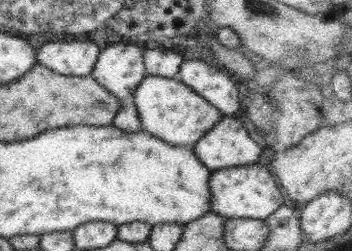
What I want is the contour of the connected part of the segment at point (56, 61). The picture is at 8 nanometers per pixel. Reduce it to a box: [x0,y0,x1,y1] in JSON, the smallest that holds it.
[36,40,100,76]

